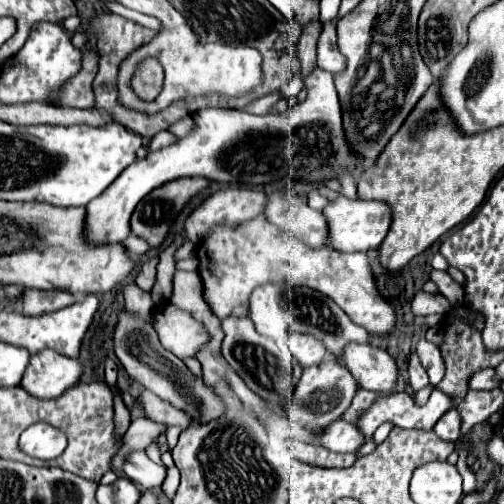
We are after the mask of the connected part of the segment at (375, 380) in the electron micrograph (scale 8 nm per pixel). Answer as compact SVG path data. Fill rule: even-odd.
M348 343L340 355L360 387L370 391L392 391L398 377L396 361L380 347Z

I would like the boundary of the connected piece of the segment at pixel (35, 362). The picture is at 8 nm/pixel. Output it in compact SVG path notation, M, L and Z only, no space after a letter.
M40 351L30 357L20 387L38 399L60 397L82 375L82 363L58 355L54 351Z

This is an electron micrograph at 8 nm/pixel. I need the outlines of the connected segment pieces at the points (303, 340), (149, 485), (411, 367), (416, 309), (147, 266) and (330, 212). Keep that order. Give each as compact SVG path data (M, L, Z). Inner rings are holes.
M292 333L290 351L292 351L292 355L298 359L298 363L302 367L316 365L316 363L320 363L320 359L326 357L324 343L318 341L316 337L304 335L304 333Z
M144 451L130 453L130 457L124 465L124 473L130 481L134 481L136 485L140 485L146 491L160 489L160 485L166 479L166 467L148 459L148 455Z
M412 353L410 357L412 357L412 359L410 359L410 363L408 363L408 383L410 383L410 389L412 389L414 393L418 393L420 389L428 387L430 381L428 381L428 375L426 375L426 371L424 371L418 355Z
M416 293L412 299L412 313L414 315L430 315L434 311L446 313L448 307L452 307L444 295L432 295L432 293Z
M150 257L146 263L140 265L138 273L136 273L136 285L144 291L150 291L154 281L156 281L156 265L158 265L158 257Z
M336 197L322 209L322 213L328 221L328 247L336 251L344 251L344 253L370 251L370 249L380 247L392 221L392 211L386 203L346 199L346 197Z

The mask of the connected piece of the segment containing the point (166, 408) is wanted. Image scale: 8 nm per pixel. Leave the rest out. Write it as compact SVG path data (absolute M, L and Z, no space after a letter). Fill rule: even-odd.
M144 389L144 391L140 393L138 401L140 401L140 407L142 407L144 417L148 417L148 419L152 419L152 421L158 421L158 423L162 421L162 423L166 423L166 425L178 425L178 427L182 427L182 429L188 427L190 417L188 417L184 411L172 407L168 401L160 399L158 395L152 395L152 391Z

